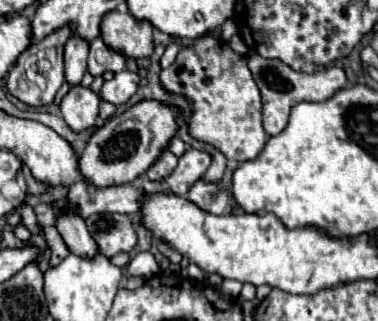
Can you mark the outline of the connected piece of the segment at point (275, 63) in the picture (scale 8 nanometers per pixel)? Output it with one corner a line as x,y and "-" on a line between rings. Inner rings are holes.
249,50
247,52
247,64
249,70
253,74
255,84
259,86
261,92
261,102
263,102
263,128
269,136
279,134
289,120
289,110
299,104
299,102
319,102
319,100
327,100
331,98
331,94
335,94
339,88
343,88
345,84
345,72
337,66
329,66
323,70
317,70
315,74
305,74
305,72
295,72
291,70
291,66
279,62
279,60
271,60
271,58
263,58
259,52

